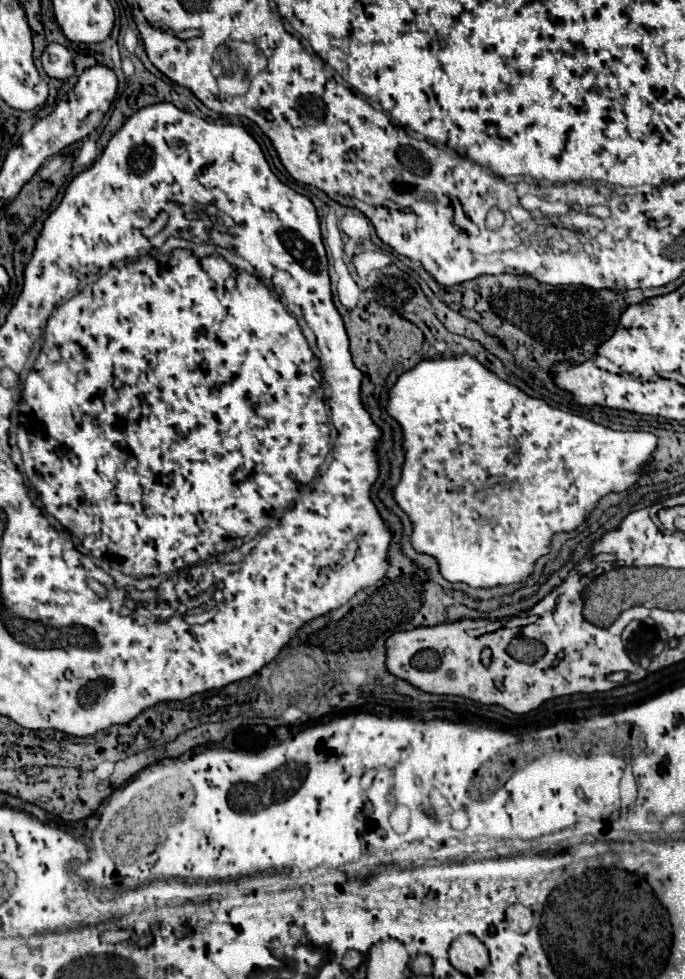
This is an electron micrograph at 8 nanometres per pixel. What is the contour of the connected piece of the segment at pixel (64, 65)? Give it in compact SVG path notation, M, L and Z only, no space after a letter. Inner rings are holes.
M48 44L42 52L42 68L50 78L66 80L74 74L72 54L62 44Z

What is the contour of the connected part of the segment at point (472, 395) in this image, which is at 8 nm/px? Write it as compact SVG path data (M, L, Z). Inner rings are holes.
M460 354L460 356L450 356L450 358L434 358L434 360L422 360L418 362L412 370L404 372L398 376L396 384L388 390L388 402L386 402L386 412L400 424L404 440L402 440L402 450L404 450L404 466L402 466L402 476L400 482L394 486L392 496L394 502L408 514L410 522L412 522L412 548L418 554L428 554L432 558L436 558L438 562L438 570L440 574L448 580L448 582L464 582L472 588L494 588L494 586L510 586L510 584L526 584L526 580L532 576L534 572L534 564L540 556L546 556L552 550L552 536L558 532L574 532L580 524L584 524L588 520L588 516L594 512L596 504L610 492L624 492L628 488L632 488L640 476L642 470L648 468L652 454L656 450L656 442L658 438L652 432L646 431L618 431L612 428L606 428L602 424L596 424L588 418L582 418L578 414L570 414L564 410L558 410L554 406L550 406L546 400L542 398L532 398L528 396L524 390L520 390L514 384L508 384L506 380L502 380L500 376L496 376L492 370L488 370L480 360L476 360L470 354ZM494 474L494 476L502 476L508 480L516 480L516 484L512 486L496 486L496 488L486 488L486 478ZM452 486L462 486L464 492L450 492ZM484 488L486 500L478 500L474 496L474 490Z

